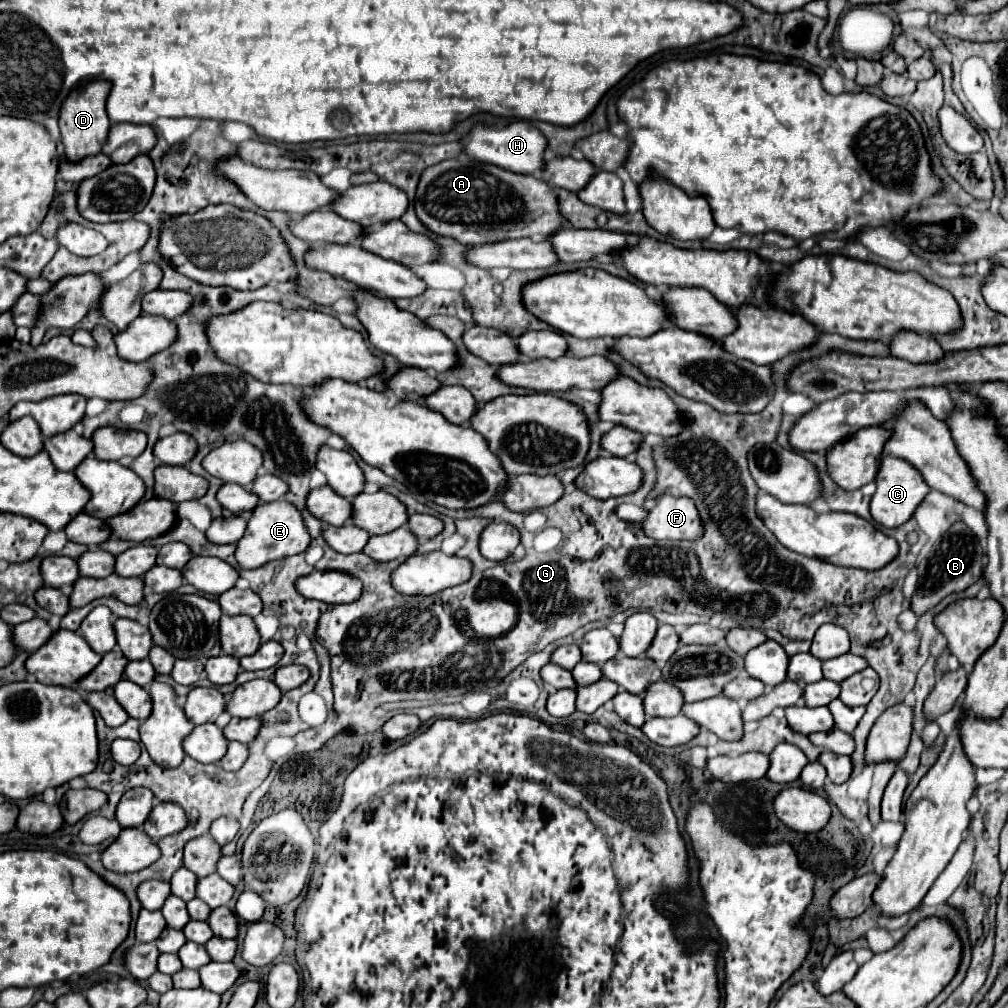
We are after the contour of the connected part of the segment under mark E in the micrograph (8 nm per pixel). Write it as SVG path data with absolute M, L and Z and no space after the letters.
M285 499L271 501L271 503L259 503L249 515L247 531L237 543L235 557L243 569L255 569L273 559L303 553L309 547L309 541L311 541L311 535L303 523L301 511L295 505L291 505Z

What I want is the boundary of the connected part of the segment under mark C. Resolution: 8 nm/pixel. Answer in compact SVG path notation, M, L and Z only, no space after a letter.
M881 457L879 459L879 473L877 473L875 483L877 483L877 491L871 499L871 517L883 527L899 527L907 523L913 517L915 509L925 499L925 495L931 491L925 479L919 475L919 471L911 463L899 457Z

